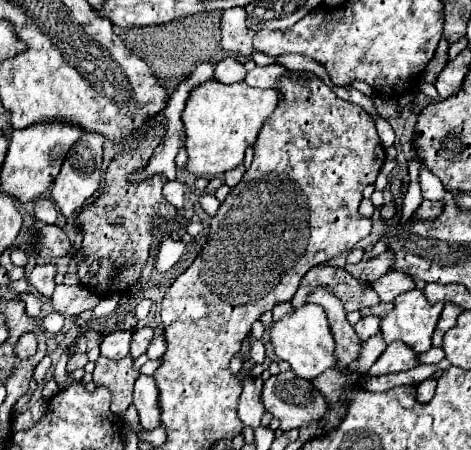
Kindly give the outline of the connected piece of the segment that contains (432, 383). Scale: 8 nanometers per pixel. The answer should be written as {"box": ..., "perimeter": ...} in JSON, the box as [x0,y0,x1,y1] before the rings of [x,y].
{"box":[418,378,436,404],"perimeter":[[[428,378],[428,380],[420,382],[418,384],[418,402],[428,404],[432,400],[432,396],[434,396],[434,390],[436,390],[436,380]]]}

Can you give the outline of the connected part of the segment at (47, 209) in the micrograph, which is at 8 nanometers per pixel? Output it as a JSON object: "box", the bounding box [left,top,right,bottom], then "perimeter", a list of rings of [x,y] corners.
{"box":[34,198,58,224],"perimeter":[[[38,198],[34,202],[34,214],[38,220],[42,220],[46,224],[54,224],[58,218],[56,204],[52,204],[52,200],[48,200],[48,198]]]}

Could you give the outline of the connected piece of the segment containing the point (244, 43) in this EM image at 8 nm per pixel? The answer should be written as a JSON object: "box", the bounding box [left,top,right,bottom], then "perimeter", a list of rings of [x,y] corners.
{"box":[222,8,254,56],"perimeter":[[[232,8],[224,10],[222,22],[222,48],[234,50],[244,56],[252,54],[252,36],[254,32],[246,26],[246,10],[244,8]]]}

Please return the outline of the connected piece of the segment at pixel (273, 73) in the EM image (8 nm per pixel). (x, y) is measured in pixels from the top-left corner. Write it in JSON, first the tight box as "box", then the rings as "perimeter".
{"box":[244,64,294,88],"perimeter":[[[270,64],[270,66],[256,66],[252,72],[246,74],[244,82],[248,86],[256,86],[256,88],[276,88],[278,86],[278,78],[282,74],[294,74],[290,70],[284,70],[280,64]]]}

